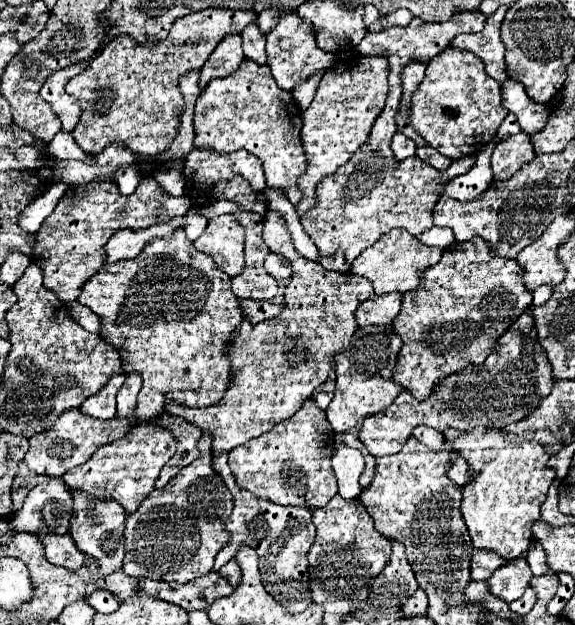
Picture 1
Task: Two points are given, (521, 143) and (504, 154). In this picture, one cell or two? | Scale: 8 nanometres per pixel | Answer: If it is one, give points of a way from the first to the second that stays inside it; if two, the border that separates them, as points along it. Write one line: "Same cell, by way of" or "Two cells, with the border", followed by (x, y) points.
Same cell, by way of (510, 145)

